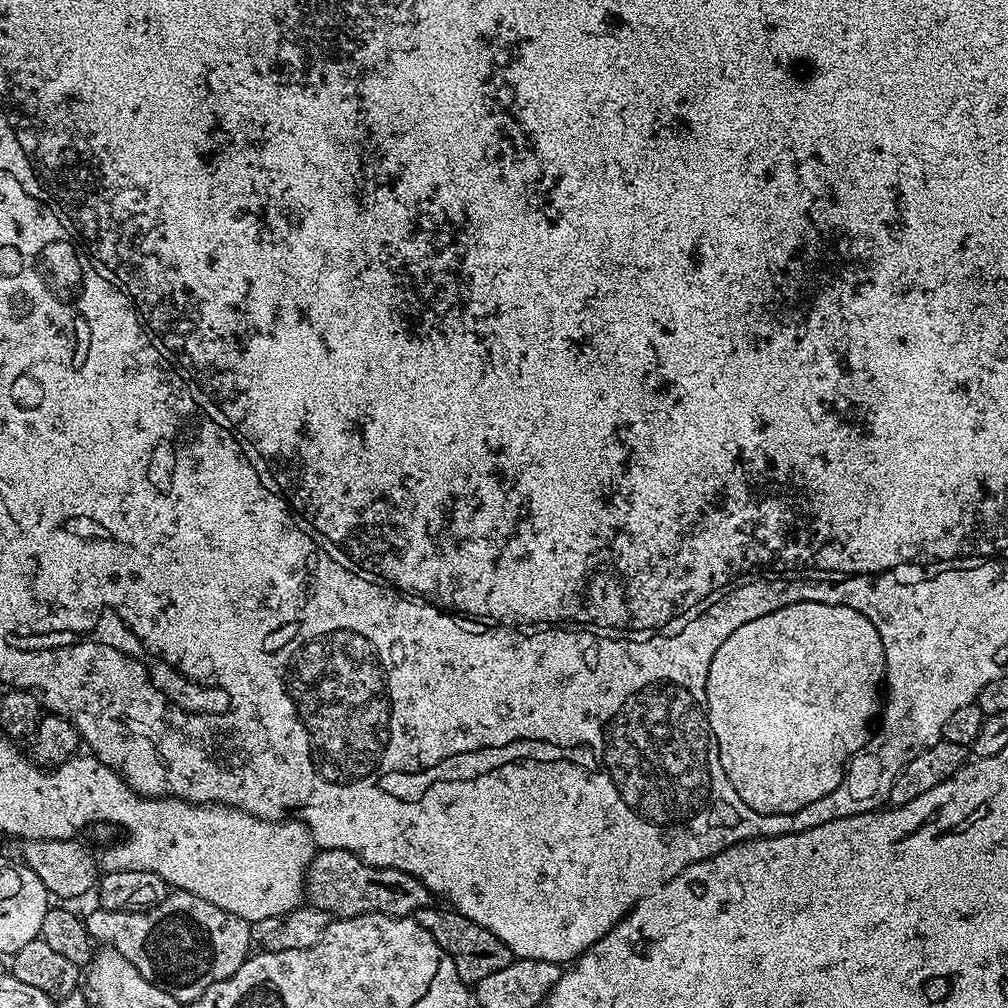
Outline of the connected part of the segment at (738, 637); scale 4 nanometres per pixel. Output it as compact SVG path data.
M798 602L790 606L782 606L782 610L762 614L762 618L754 618L754 622L746 622L746 626L738 626L738 630L734 630L734 634L730 634L730 638L726 638L722 646L718 646L718 654L714 654L714 662L710 662L710 674L706 678L708 725L718 746L718 758L722 762L722 770L726 770L726 778L730 778L730 786L738 790L738 798L742 798L742 802L746 802L750 810L761 812L763 816L790 814L802 810L802 806L810 806L810 802L818 802L818 798L826 798L826 794L830 794L830 790L834 790L838 782L842 782L844 770L852 755L868 743L874 721L882 708L885 666L882 638L878 638L878 630L874 630L874 622L870 622L870 618L866 618L858 610L850 610L850 606Z

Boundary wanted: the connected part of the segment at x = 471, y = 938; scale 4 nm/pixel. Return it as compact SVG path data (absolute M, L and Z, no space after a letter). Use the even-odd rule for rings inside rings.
M429 906L418 910L414 914L414 919L418 922L418 926L422 926L422 930L430 930L434 942L438 942L438 946L442 946L442 950L446 950L446 954L450 954L450 958L458 970L458 978L462 978L464 984L475 986L478 982L482 982L482 978L486 978L487 975L494 974L497 970L504 969L505 966L510 966L514 957L510 946L506 946L506 942L494 938L494 934L490 934L490 930L478 926L478 922L466 918L451 907L439 907Z

